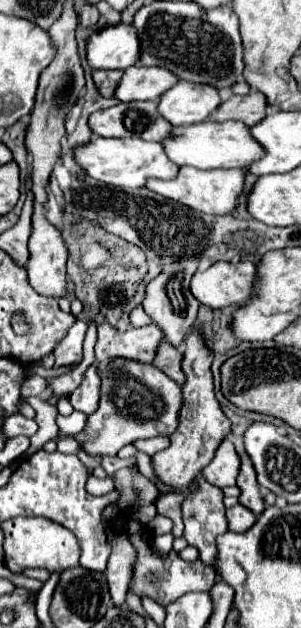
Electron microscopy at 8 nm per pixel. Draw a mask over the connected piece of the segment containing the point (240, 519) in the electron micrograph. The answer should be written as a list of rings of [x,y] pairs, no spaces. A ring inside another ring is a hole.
[[[236,504],[236,506],[228,508],[226,518],[228,518],[228,528],[232,532],[246,532],[256,522],[256,516],[242,504]]]

